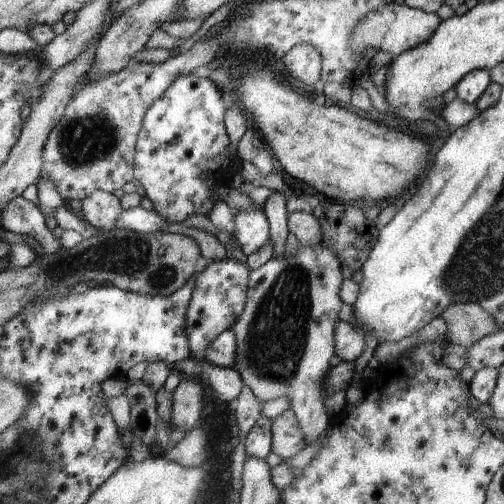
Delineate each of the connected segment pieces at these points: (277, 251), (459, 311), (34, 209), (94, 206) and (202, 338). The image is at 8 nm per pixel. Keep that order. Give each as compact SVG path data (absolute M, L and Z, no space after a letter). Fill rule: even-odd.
M273 191L262 207L263 212L267 215L267 220L270 222L271 243L273 244L272 258L274 259L286 254L284 245L289 233L287 199L283 193Z
M476 303L451 304L442 315L447 324L446 336L450 343L467 348L501 328L493 314L486 312Z
M22 195L13 198L2 212L1 224L5 230L19 233L22 236L32 237L42 246L46 256L55 253L60 247L60 237L52 234L45 221L45 214L39 206L24 199Z
M95 191L82 200L82 216L100 232L113 229L124 210L114 193Z
M235 258L210 261L208 266L196 275L195 290L187 308L187 336L190 340L191 356L204 358L211 342L224 330L231 329L234 322L246 310L248 268Z

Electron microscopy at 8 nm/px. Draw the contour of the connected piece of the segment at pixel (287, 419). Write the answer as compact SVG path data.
M290 408L272 420L272 452L282 460L291 459L306 447L306 434Z

